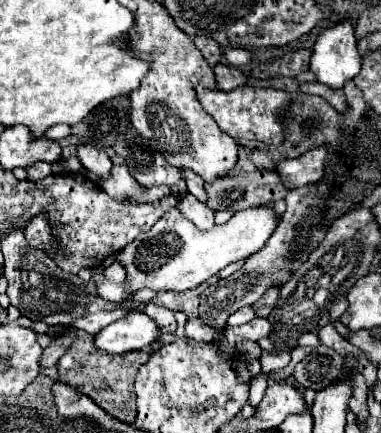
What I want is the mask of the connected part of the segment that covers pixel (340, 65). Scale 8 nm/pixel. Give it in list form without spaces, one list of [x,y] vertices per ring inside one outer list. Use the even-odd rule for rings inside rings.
[[[350,20],[328,28],[318,36],[310,60],[310,72],[314,72],[318,82],[332,90],[340,90],[348,80],[358,76],[360,68],[362,56],[356,48]]]

